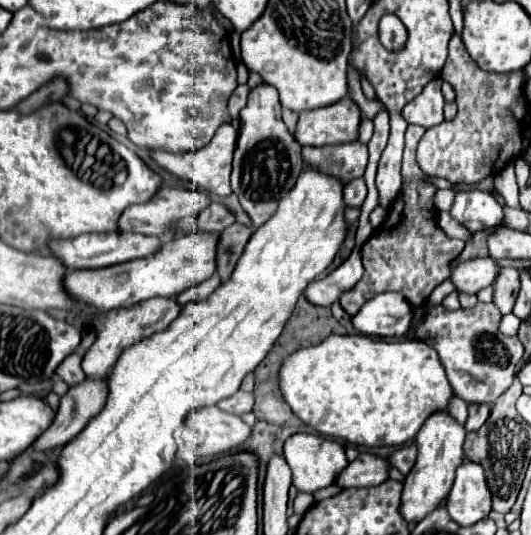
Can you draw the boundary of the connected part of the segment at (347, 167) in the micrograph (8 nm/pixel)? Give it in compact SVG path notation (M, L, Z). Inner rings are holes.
M357 139L353 143L343 143L343 145L333 145L333 147L303 147L303 161L305 165L319 165L323 173L339 177L343 183L363 177L363 169L367 167L367 147Z

